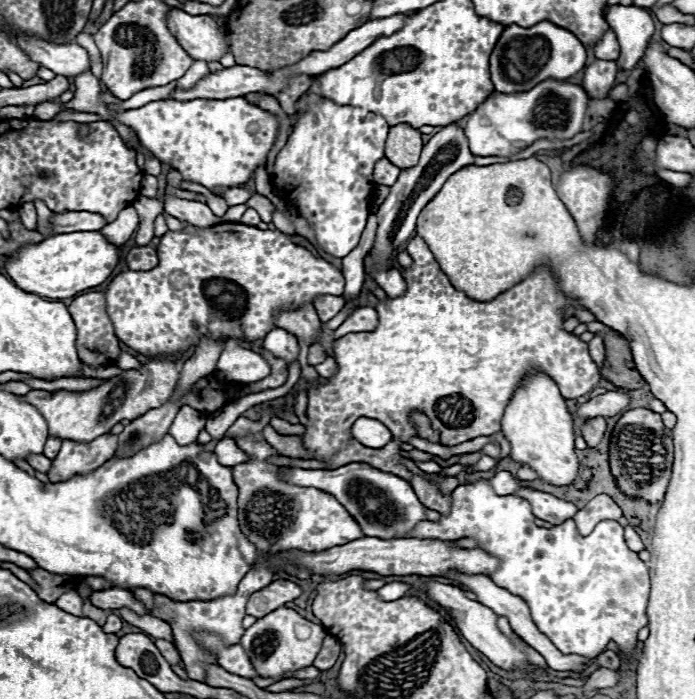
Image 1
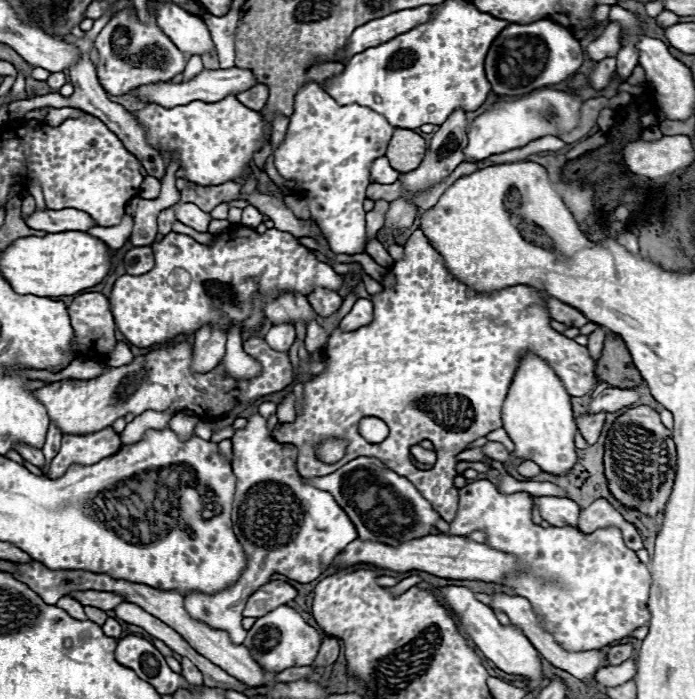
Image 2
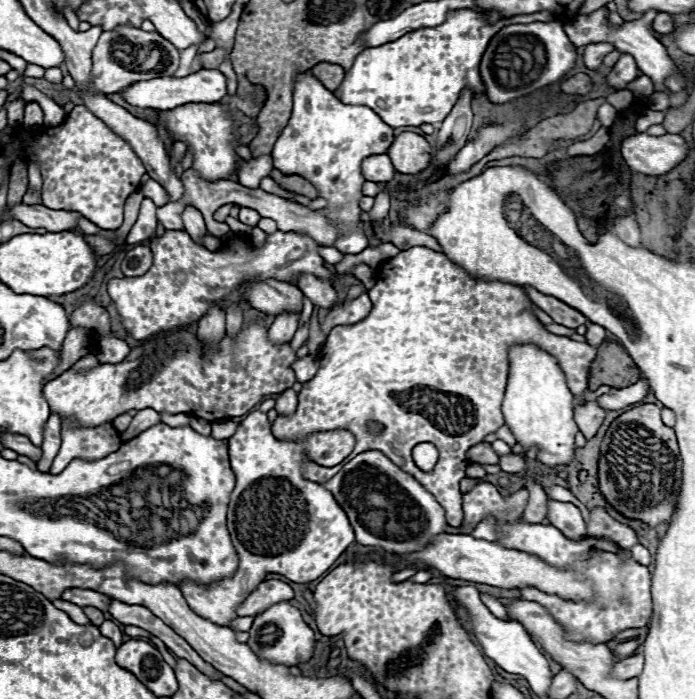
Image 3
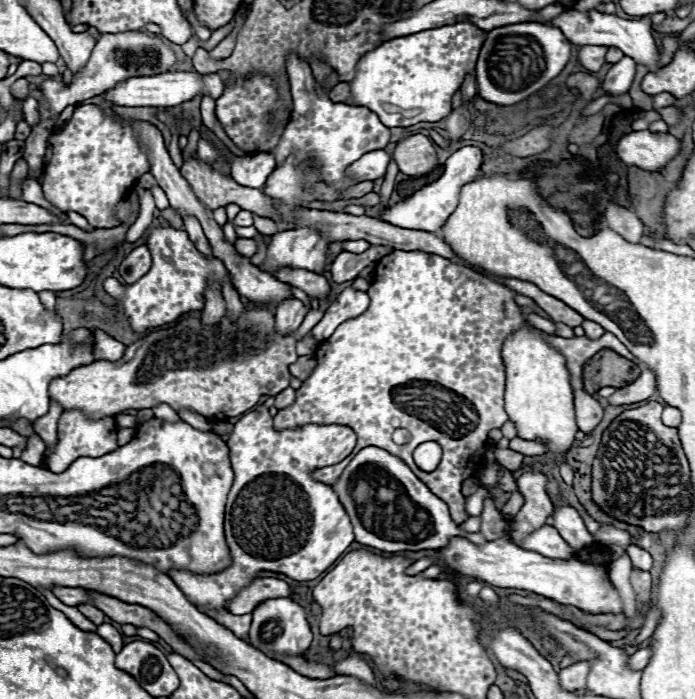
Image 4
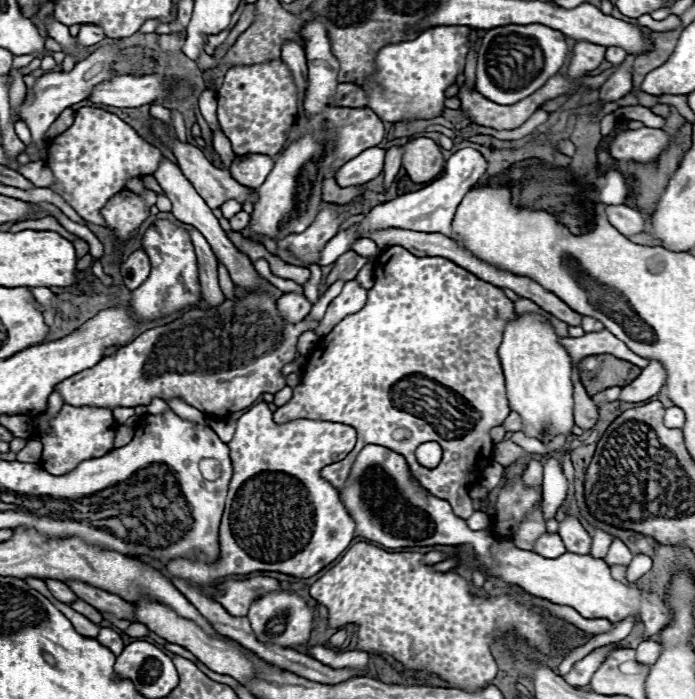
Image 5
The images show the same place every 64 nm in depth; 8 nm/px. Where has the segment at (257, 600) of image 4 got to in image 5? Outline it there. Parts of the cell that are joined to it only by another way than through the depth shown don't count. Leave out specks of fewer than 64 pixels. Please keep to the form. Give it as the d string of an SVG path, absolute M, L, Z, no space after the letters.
M250 578L250 580L230 580L224 582L222 588L226 590L224 594L218 594L218 602L232 614L232 616L246 616L252 600L268 594L268 592L278 592L282 590L280 582L274 578Z

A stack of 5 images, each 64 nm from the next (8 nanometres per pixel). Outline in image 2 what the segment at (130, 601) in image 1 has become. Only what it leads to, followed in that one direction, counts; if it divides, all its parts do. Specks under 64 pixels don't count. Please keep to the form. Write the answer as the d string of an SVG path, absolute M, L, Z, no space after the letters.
M70 592L82 606L94 606L100 610L114 610L116 604L124 602L124 596L116 596L114 592Z

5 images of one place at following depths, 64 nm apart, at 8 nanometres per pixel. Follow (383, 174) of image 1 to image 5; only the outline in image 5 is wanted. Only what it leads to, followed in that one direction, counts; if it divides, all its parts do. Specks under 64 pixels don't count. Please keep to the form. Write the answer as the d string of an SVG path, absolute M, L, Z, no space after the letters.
M368 148L360 156L348 160L336 172L336 182L340 186L366 184L366 182L374 180L378 174L382 174L384 158L386 158L386 150L384 148Z

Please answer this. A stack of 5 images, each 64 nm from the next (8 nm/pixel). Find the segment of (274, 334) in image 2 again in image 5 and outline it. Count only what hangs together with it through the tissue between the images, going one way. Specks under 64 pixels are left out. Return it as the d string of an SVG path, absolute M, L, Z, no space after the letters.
M282 294L278 298L278 312L280 316L284 316L284 322L288 324L296 324L300 320L304 320L304 316L310 312L312 304L300 296L300 294Z

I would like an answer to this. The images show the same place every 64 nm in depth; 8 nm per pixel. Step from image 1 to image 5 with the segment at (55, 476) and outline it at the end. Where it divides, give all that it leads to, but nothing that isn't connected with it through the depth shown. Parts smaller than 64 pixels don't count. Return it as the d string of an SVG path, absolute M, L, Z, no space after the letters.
M64 404L56 418L50 422L52 430L48 436L40 436L44 450L40 466L52 474L66 474L78 466L78 462L104 456L114 448L114 434L116 434L116 420L112 418L110 410L104 408L90 408L90 406L68 406Z

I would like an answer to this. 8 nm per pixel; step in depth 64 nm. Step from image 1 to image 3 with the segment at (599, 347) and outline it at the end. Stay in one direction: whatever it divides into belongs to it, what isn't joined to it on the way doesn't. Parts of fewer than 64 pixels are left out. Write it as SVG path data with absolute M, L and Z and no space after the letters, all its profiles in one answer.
M588 324L588 332L586 332L586 340L588 344L592 344L594 348L598 348L606 338L606 330L598 324Z

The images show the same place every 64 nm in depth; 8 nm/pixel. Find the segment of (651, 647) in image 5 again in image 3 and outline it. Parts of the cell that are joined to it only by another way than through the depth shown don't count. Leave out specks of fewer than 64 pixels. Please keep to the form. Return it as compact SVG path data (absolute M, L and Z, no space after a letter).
M634 654L626 660L620 660L618 664L614 664L612 668L612 678L620 678L620 680L628 680L632 676L638 676L642 672L642 664L644 664L644 658L642 654Z

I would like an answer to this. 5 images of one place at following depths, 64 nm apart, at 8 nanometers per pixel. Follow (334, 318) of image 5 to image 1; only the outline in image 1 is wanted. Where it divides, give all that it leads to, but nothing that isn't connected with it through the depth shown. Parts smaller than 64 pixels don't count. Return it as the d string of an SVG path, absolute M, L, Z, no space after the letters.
M358 306L356 312L344 320L344 324L334 330L334 336L346 336L350 332L372 332L378 326L378 312L370 306Z

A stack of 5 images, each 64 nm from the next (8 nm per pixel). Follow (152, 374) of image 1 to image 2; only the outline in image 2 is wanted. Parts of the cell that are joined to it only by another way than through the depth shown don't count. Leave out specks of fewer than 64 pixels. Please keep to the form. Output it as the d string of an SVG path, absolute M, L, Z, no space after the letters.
M252 334L244 342L244 350L256 360L260 360L262 364L262 374L250 380L230 378L220 364L212 372L192 374L190 372L192 344L188 340L180 340L170 346L152 348L144 356L136 356L132 364L110 368L108 372L92 380L74 380L74 384L70 384L68 380L52 382L48 386L38 388L34 396L46 406L50 422L62 434L72 434L72 436L100 432L112 426L118 418L124 418L126 414L140 416L140 412L146 410L160 410L160 412L194 410L200 418L210 420L222 416L224 412L236 408L242 402L284 390L294 380L288 354L268 348L264 338Z

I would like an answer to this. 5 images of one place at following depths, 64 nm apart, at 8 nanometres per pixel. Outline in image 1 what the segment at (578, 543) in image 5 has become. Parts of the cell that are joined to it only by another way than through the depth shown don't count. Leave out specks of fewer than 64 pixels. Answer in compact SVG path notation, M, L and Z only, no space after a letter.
M520 488L514 492L516 496L524 496L524 500L530 502L532 512L536 518L552 522L552 524L562 524L564 520L572 518L578 508L570 502L564 502L552 494L546 492L536 492L536 490L528 490L528 488Z

